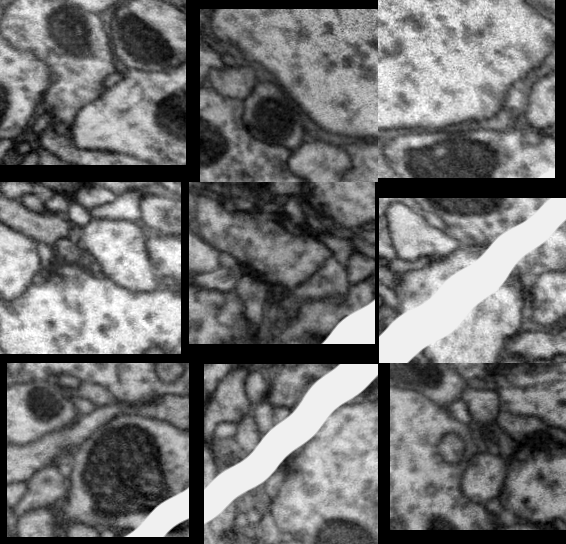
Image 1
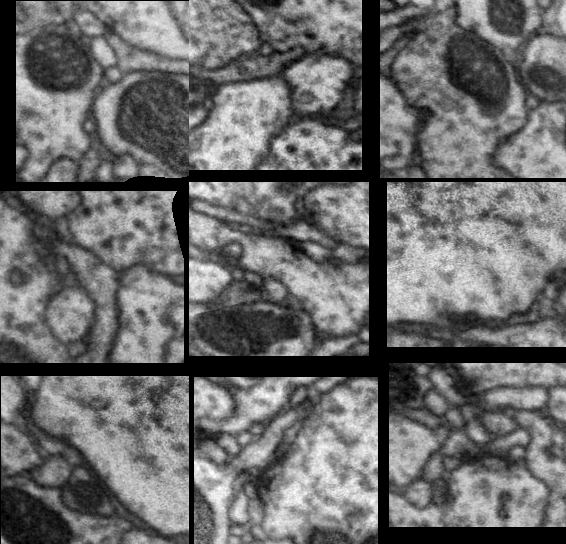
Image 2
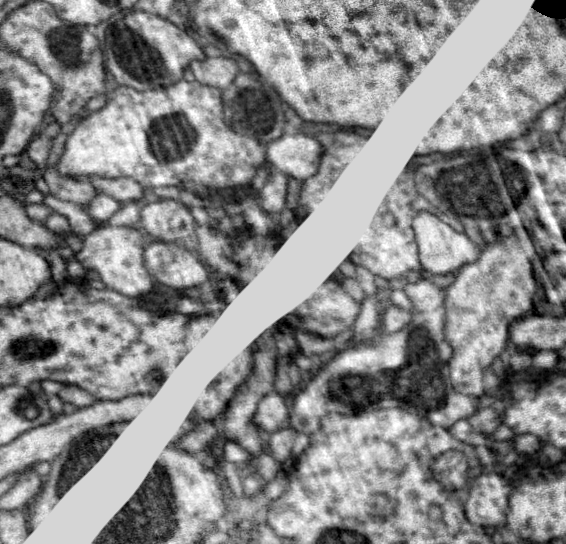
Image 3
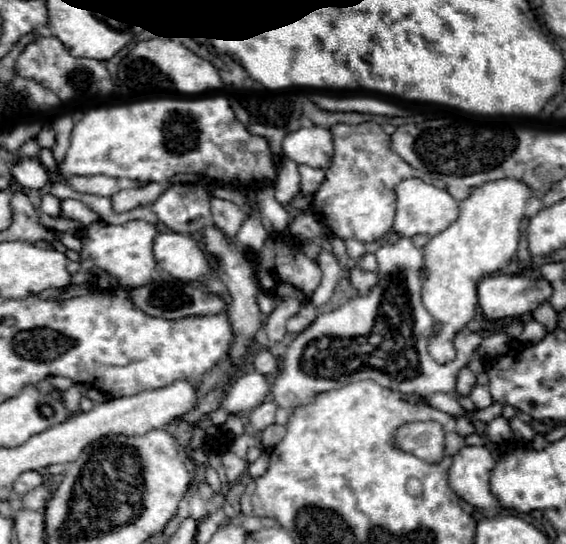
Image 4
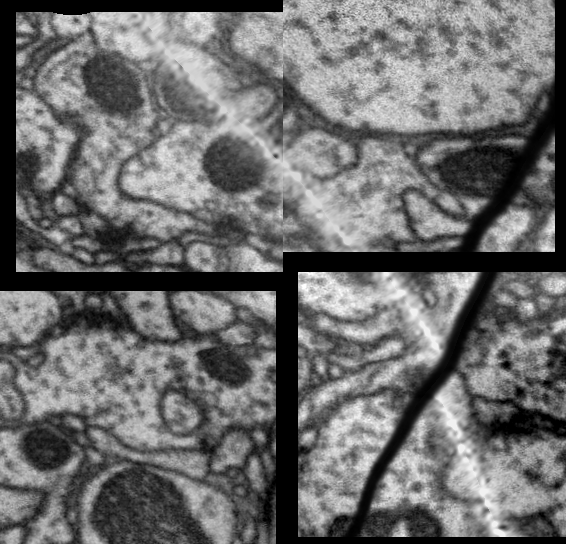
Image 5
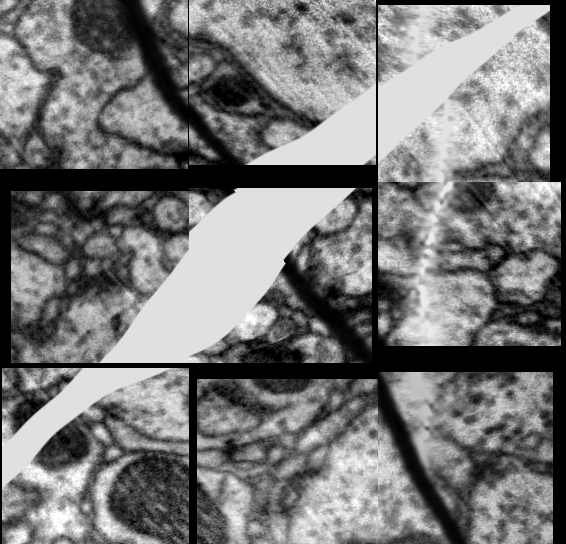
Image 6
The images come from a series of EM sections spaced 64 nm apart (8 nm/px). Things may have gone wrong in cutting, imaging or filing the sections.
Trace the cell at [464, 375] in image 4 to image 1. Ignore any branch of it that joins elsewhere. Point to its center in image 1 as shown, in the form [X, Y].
[484, 404]

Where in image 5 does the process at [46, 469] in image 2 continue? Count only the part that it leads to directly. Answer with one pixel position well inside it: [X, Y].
[257, 102]

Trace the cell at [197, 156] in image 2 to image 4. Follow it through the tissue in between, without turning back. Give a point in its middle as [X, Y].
[487, 235]

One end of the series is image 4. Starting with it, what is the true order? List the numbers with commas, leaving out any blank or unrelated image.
4, 3, 1, 5, 6, 2

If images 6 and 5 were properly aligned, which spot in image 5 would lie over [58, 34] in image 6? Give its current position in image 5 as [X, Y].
[74, 95]

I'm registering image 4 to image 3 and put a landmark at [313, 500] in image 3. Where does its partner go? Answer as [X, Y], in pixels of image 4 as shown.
[290, 476]

